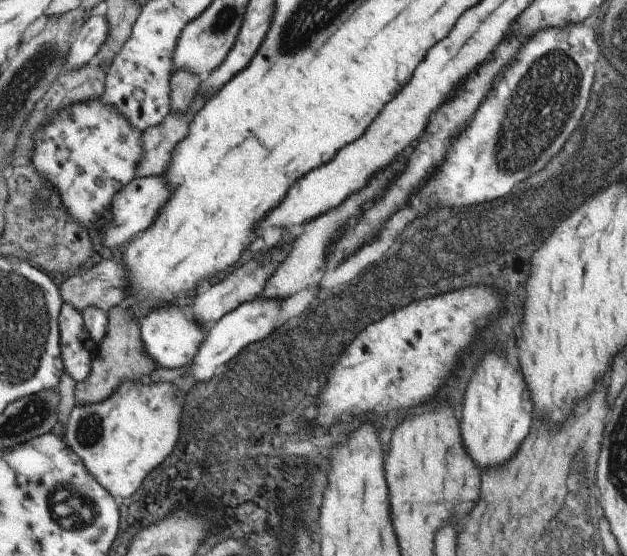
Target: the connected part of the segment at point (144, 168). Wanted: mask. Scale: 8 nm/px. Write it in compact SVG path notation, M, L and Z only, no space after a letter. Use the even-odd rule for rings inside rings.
M195 92L189 106L183 112L168 112L158 125L144 129L141 139L144 153L138 162L135 177L160 175L164 167L168 167L174 146L180 139L184 139L194 114L212 96Z

